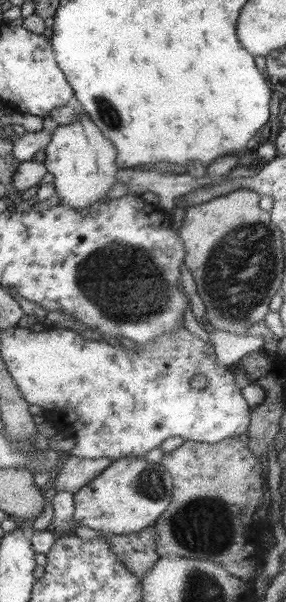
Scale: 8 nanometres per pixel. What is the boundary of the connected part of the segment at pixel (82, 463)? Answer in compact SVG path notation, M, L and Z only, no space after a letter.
M70 455L54 478L54 489L56 492L68 491L76 494L80 489L84 488L87 483L98 478L98 476L104 472L104 468L112 461L112 459L106 457L85 459Z

